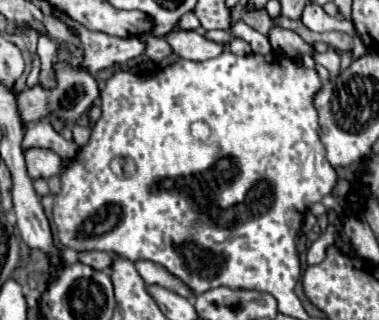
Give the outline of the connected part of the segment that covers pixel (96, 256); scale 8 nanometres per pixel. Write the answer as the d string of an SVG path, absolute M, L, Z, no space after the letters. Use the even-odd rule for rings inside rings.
M90 251L90 253L78 253L78 259L98 271L110 271L114 255L102 253L102 251Z

